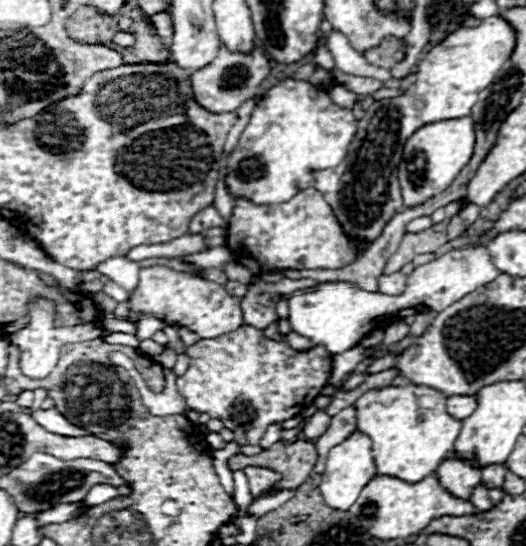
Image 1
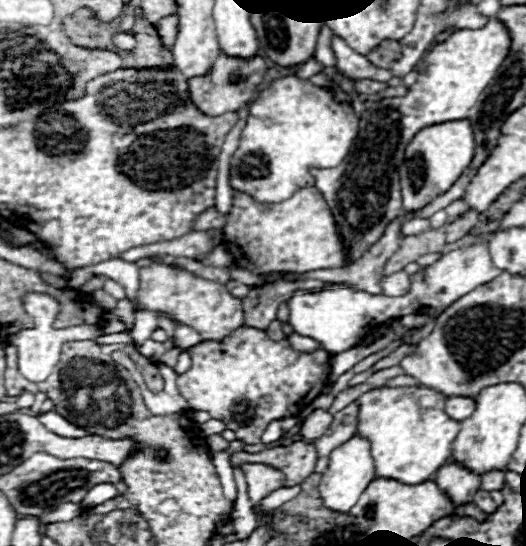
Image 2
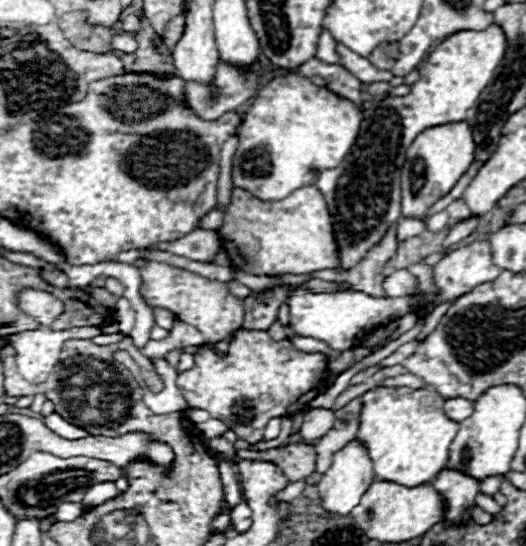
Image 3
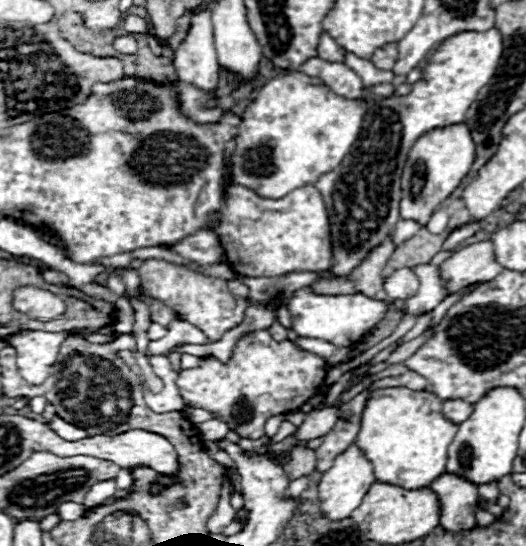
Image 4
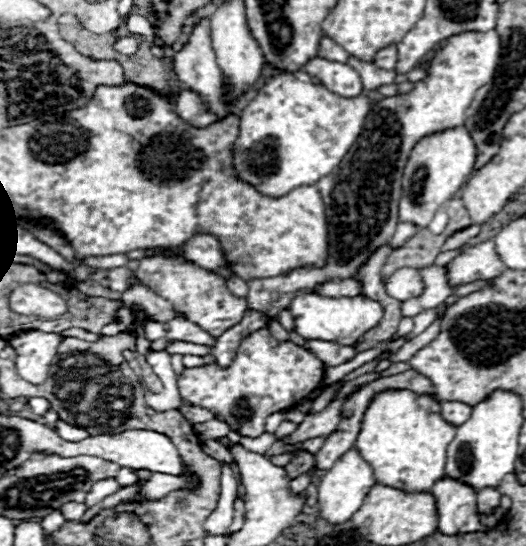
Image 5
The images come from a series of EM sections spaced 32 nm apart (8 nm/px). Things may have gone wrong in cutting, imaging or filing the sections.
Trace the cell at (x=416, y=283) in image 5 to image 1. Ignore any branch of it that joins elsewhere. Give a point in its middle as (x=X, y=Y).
(x=394, y=285)

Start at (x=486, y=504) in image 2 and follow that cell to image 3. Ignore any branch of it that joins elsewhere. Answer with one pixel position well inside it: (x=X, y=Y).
(x=484, y=502)

